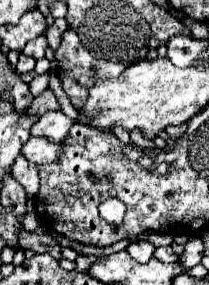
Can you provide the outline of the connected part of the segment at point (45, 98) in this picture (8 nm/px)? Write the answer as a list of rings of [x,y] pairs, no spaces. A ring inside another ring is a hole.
[[[45,90],[41,96],[37,96],[37,98],[33,100],[31,112],[33,112],[33,114],[37,114],[37,116],[41,116],[43,112],[47,112],[47,110],[53,110],[53,108],[59,108],[59,104],[55,102],[55,96],[53,96],[53,92],[51,92],[51,90]]]

